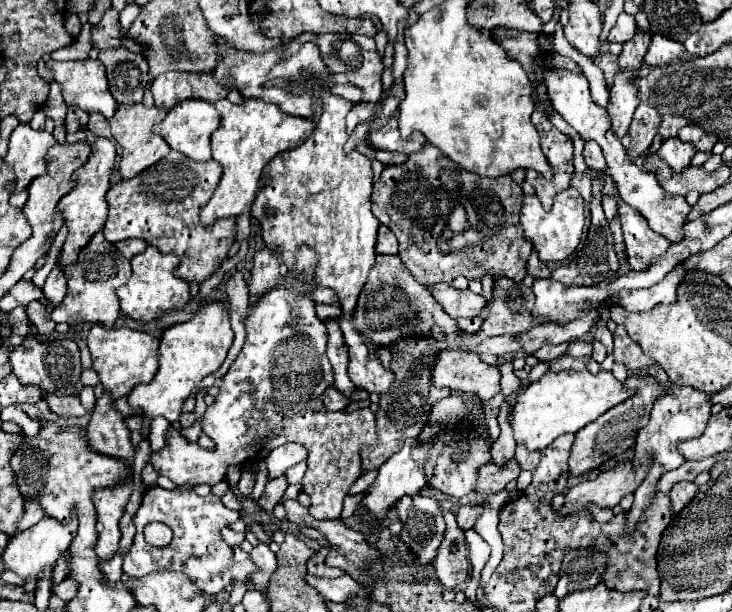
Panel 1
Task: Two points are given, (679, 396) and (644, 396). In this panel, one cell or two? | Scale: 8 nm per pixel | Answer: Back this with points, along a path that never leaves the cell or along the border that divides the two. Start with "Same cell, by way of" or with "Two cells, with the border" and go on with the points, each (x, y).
Two cells, with the border (632, 451), (639, 429), (647, 425), (655, 401), (658, 401), (658, 398), (662, 397), (666, 390)

